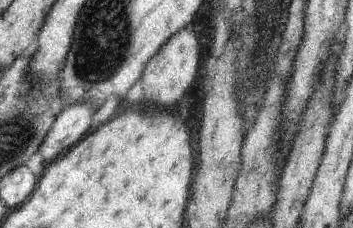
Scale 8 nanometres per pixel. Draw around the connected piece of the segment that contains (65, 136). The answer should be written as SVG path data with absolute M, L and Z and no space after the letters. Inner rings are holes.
M76 102L64 106L54 122L50 134L44 138L44 144L38 148L44 165L52 163L64 150L77 144L91 128L93 115L96 113L90 102Z

